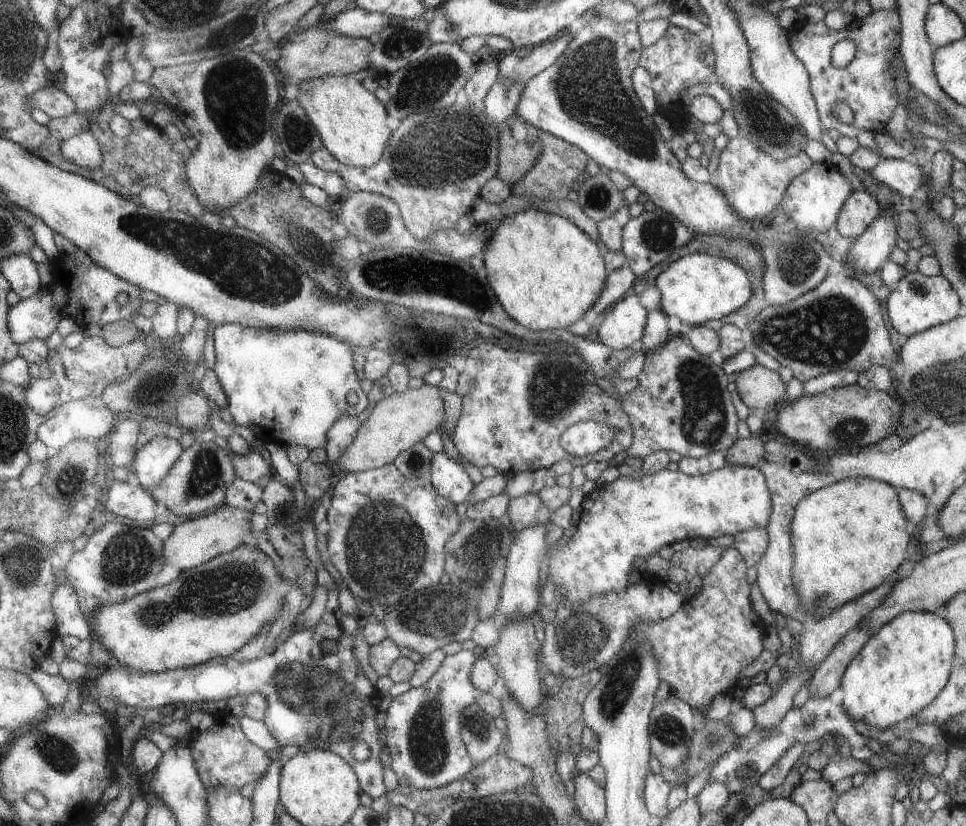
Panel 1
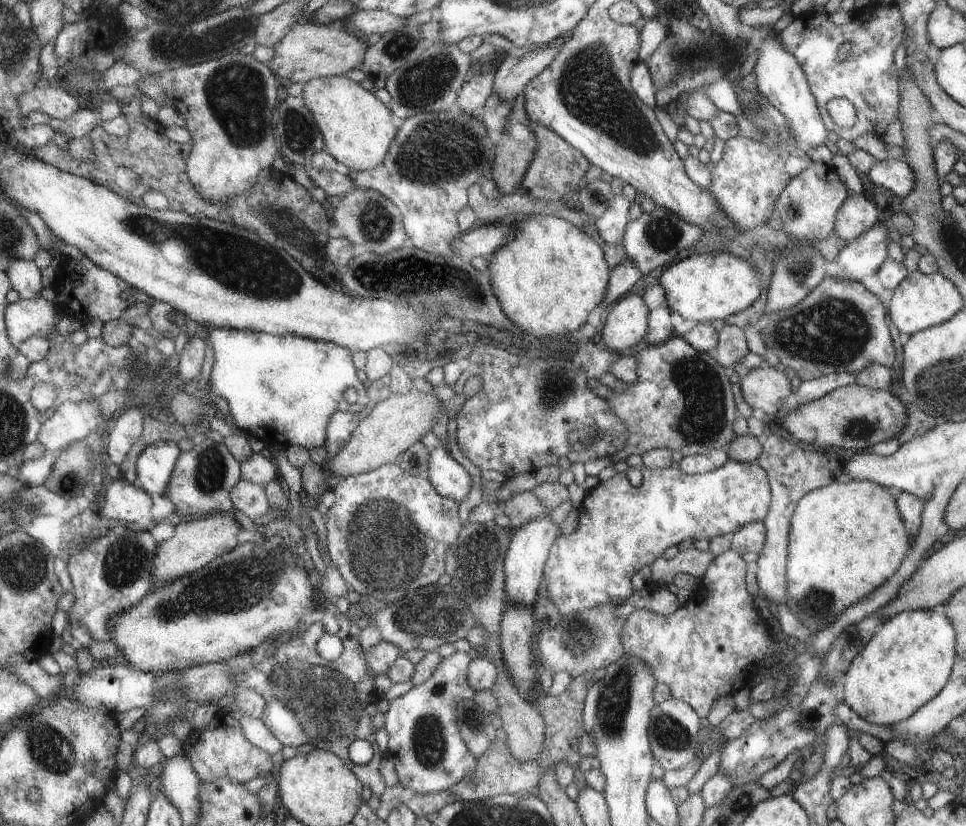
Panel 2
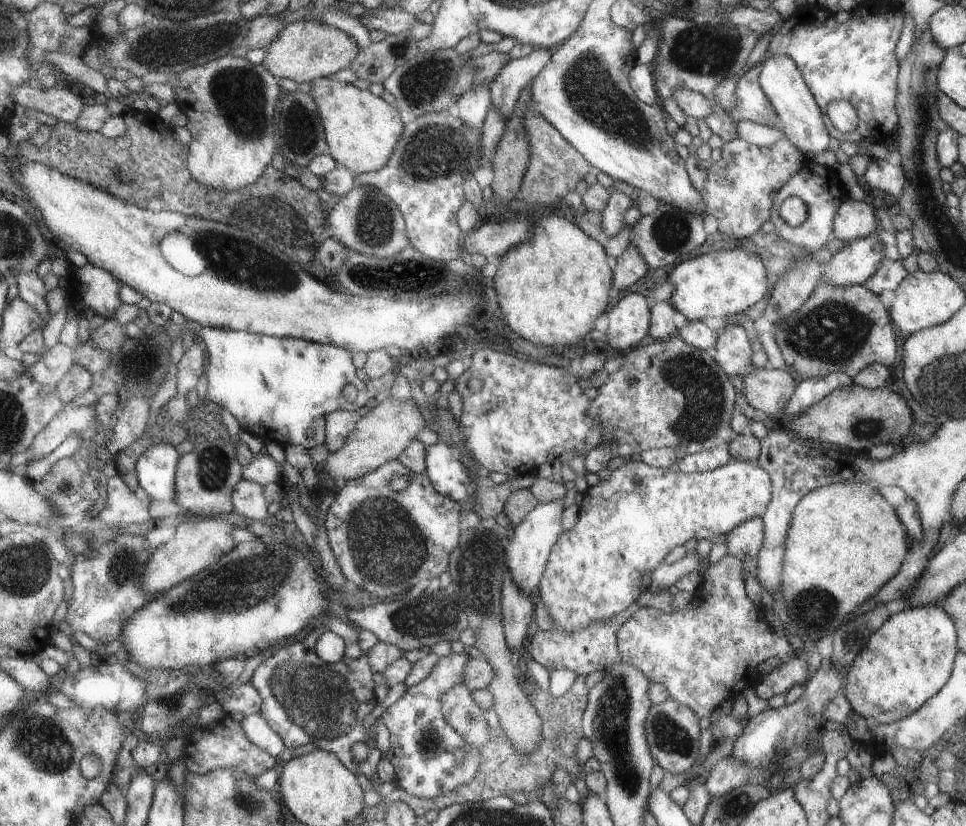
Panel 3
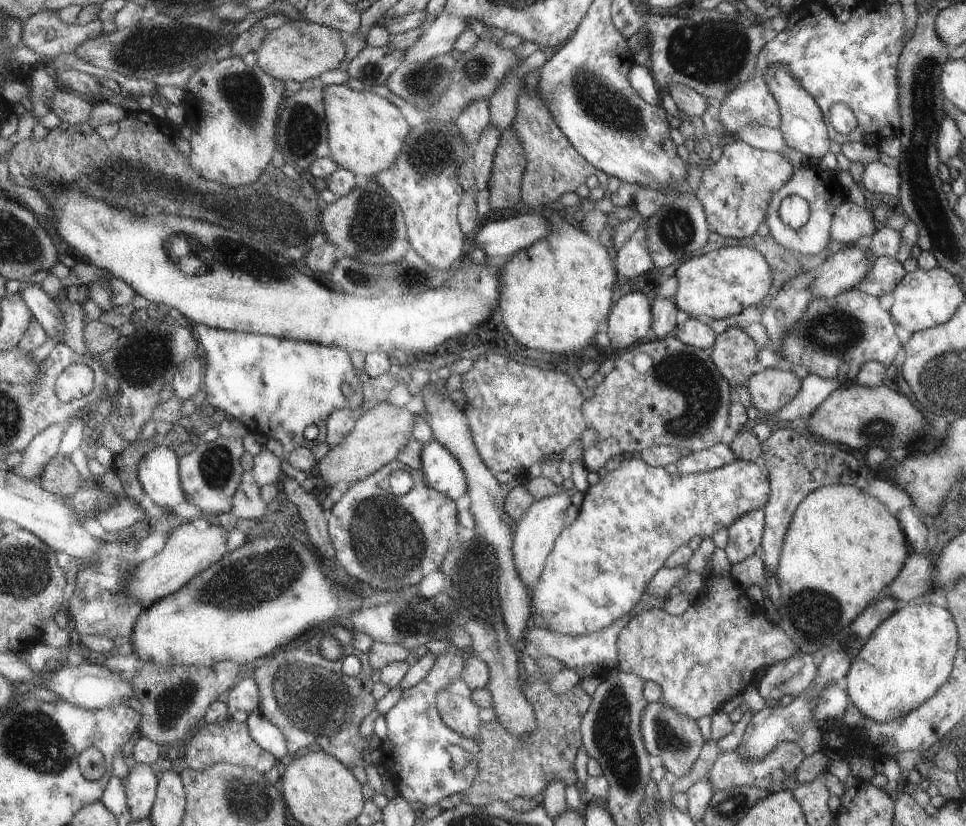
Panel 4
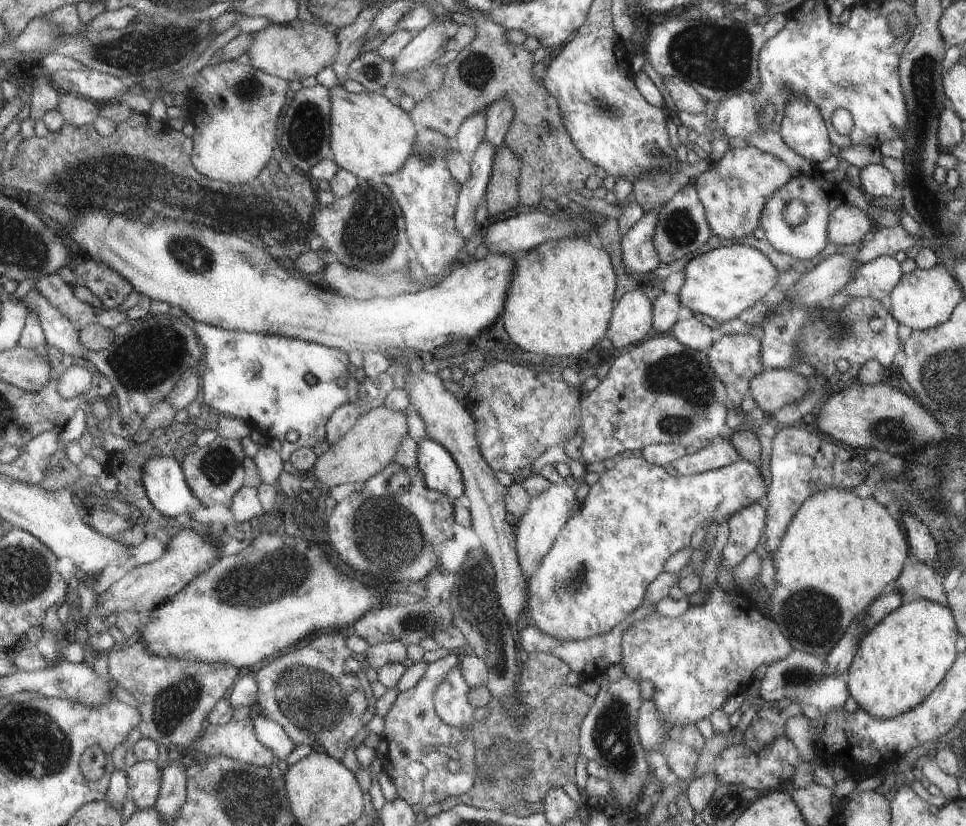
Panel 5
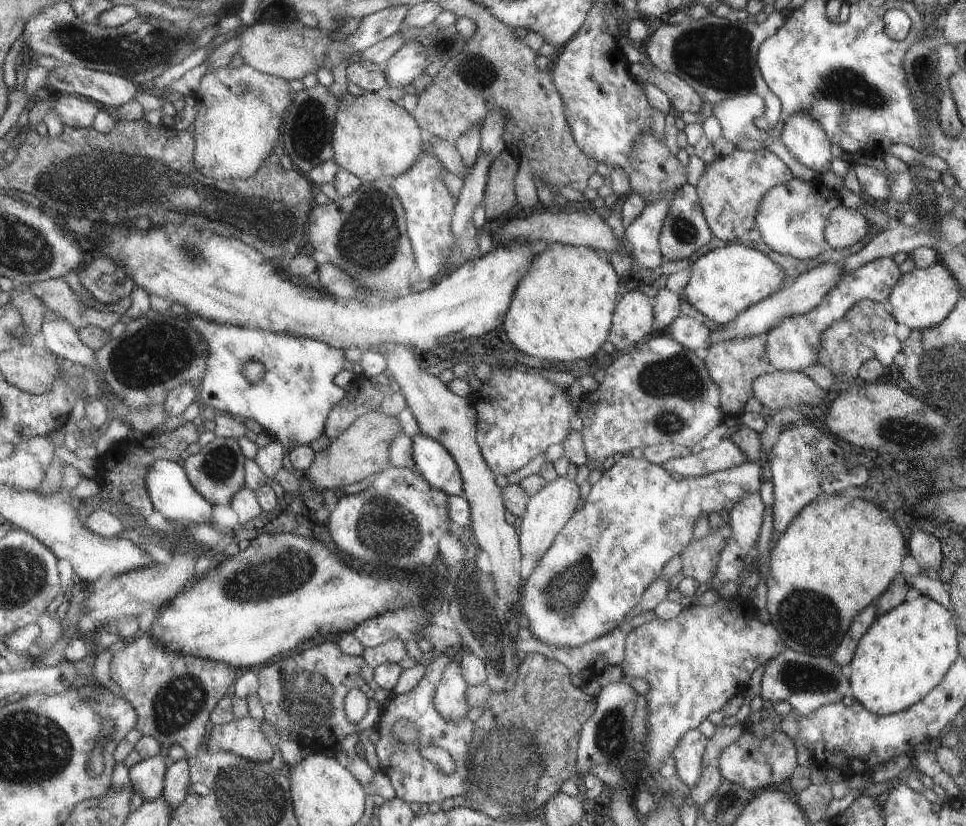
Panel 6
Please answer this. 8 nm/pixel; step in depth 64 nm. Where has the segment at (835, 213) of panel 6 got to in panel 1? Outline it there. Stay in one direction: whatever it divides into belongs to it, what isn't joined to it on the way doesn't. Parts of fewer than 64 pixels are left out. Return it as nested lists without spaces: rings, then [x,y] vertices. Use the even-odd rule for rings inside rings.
[[[863,188],[853,191],[844,202],[834,225],[840,236],[856,239],[882,214],[878,202]]]

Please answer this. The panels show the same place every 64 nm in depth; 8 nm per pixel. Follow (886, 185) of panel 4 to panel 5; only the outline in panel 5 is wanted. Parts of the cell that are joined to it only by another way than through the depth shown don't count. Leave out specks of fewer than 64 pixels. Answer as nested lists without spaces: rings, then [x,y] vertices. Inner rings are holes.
[[[882,163],[865,165],[860,169],[862,190],[865,190],[868,196],[878,198],[893,195],[899,188],[898,179],[890,170],[884,168]]]

